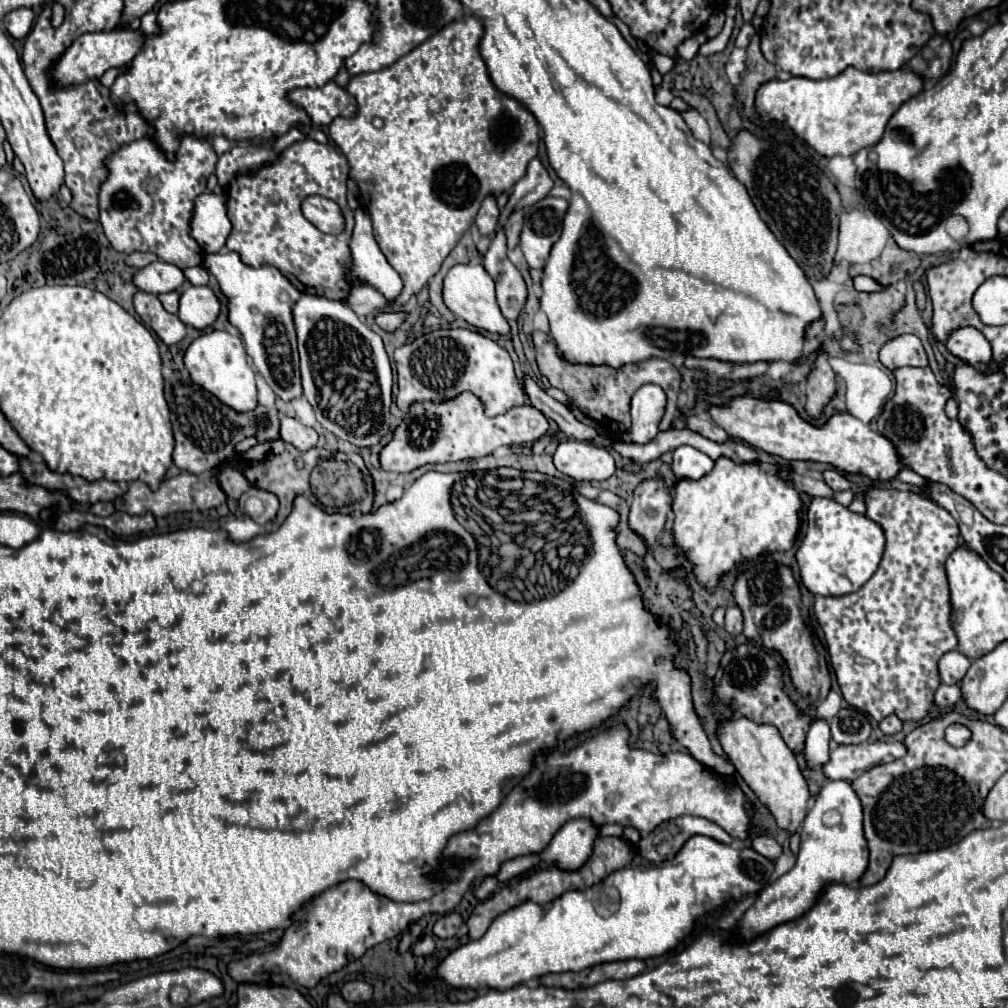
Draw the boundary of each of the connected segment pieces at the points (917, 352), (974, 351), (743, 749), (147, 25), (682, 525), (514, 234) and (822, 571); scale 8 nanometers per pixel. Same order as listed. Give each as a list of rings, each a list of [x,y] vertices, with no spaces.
[[[900,335],[888,341],[880,351],[880,361],[890,371],[894,371],[896,367],[928,367],[920,339],[914,335]]]
[[[962,327],[954,331],[946,347],[952,355],[956,355],[968,365],[978,365],[978,363],[984,367],[992,365],[992,347],[988,339],[974,327]]]
[[[748,717],[726,719],[718,729],[718,741],[724,753],[734,763],[738,775],[748,783],[748,787],[758,795],[758,799],[772,811],[778,827],[794,833],[800,821],[806,817],[808,807],[808,785],[798,769],[794,753],[784,743],[780,731],[774,725],[760,725]]]
[[[148,12],[143,17],[141,17],[140,30],[146,34],[158,34],[159,25],[157,23],[157,14],[155,12]]]
[[[722,457],[702,479],[682,479],[674,485],[674,543],[678,553],[684,553],[692,563],[696,581],[714,593],[722,577],[738,563],[766,551],[788,551],[798,533],[800,507],[798,491],[776,477],[772,463],[736,465]]]
[[[512,211],[506,225],[504,225],[504,233],[508,237],[508,247],[514,249],[518,245],[518,237],[522,231],[522,211]]]
[[[812,499],[808,507],[808,531],[796,551],[800,579],[810,593],[822,597],[842,597],[858,591],[878,569],[882,551],[884,533],[874,521],[848,511],[832,499]]]

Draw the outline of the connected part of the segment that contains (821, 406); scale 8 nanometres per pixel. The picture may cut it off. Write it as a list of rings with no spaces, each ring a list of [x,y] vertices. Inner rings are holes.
[[[820,353],[816,359],[816,367],[808,375],[808,389],[806,389],[806,413],[812,419],[820,419],[824,415],[826,405],[836,395],[836,379],[832,367],[826,361],[826,355]]]

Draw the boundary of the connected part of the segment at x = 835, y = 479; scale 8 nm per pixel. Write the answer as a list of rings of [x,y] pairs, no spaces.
[[[834,469],[824,471],[822,477],[824,477],[824,481],[826,481],[834,491],[846,491],[846,489],[850,489],[850,481],[848,481],[842,473],[838,473],[838,471],[834,471]]]

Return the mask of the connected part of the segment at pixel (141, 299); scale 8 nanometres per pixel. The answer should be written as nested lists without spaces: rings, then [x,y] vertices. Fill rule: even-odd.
[[[138,291],[134,295],[134,309],[144,325],[148,325],[166,345],[180,343],[186,337],[186,325],[176,315],[170,315],[156,295]]]

